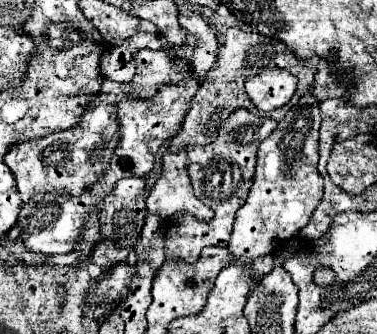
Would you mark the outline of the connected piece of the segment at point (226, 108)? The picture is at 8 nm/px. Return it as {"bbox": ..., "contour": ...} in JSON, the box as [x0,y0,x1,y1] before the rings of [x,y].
{"bbox":[170,27,320,151],"contour":[[[230,27],[226,31],[224,37],[224,45],[218,49],[218,61],[216,65],[208,71],[208,75],[204,77],[204,81],[200,83],[190,111],[186,113],[186,119],[180,127],[180,133],[172,139],[170,149],[178,151],[182,147],[190,147],[190,145],[206,145],[212,143],[214,137],[218,137],[218,129],[224,125],[226,117],[238,109],[238,107],[246,107],[250,111],[254,111],[256,115],[262,115],[256,105],[252,103],[252,99],[246,95],[244,91],[244,81],[250,75],[256,75],[258,71],[262,71],[262,67],[280,67],[290,71],[292,75],[298,77],[298,89],[296,95],[292,97],[292,105],[298,103],[298,99],[304,95],[304,91],[310,87],[310,83],[314,81],[314,73],[316,73],[316,65],[320,61],[318,55],[310,57],[310,59],[298,59],[282,41],[274,39],[274,37],[266,37],[260,33],[250,33],[250,31],[242,31],[240,27]]]}

